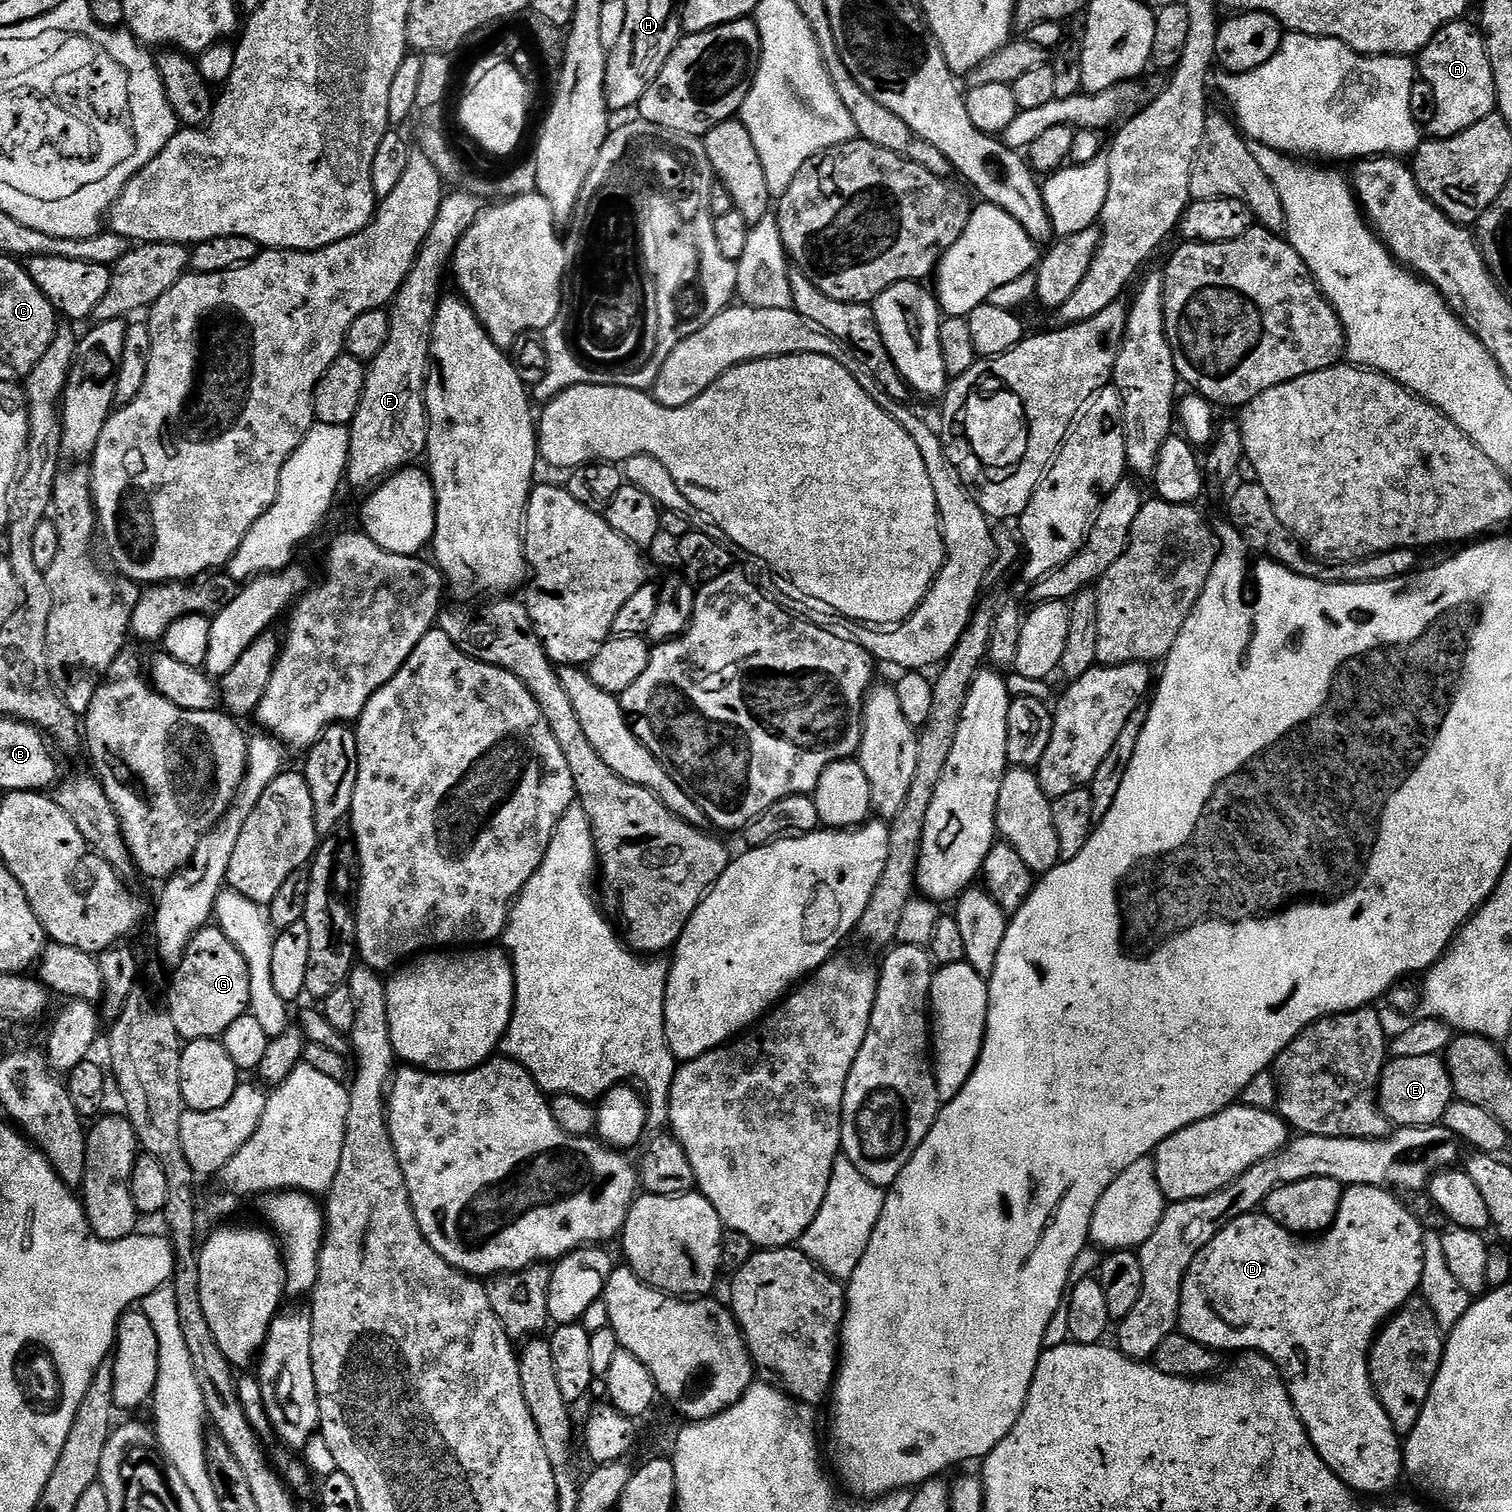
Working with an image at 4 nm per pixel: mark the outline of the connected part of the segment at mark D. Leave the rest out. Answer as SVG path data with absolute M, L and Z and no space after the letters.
M1353 1184L1344 1188L1344 1197L1340 1203L1340 1209L1331 1228L1315 1238L1301 1238L1299 1235L1287 1232L1281 1224L1274 1222L1263 1214L1249 1214L1239 1216L1237 1220L1231 1220L1229 1224L1221 1228L1202 1251L1194 1258L1194 1262L1188 1267L1186 1278L1182 1282L1180 1291L1180 1318L1178 1321L1179 1335L1190 1338L1202 1346L1224 1352L1236 1352L1241 1350L1255 1350L1262 1356L1268 1357L1276 1366L1276 1371L1284 1384L1288 1387L1288 1393L1292 1404L1296 1407L1296 1413L1300 1421L1304 1423L1304 1429L1308 1432L1310 1442L1314 1450L1330 1466L1330 1470L1349 1488L1357 1493L1369 1492L1372 1498L1380 1498L1388 1492L1400 1480L1400 1475L1405 1475L1404 1454L1402 1451L1401 1437L1396 1435L1394 1426L1382 1406L1382 1402L1376 1396L1376 1391L1370 1378L1368 1369L1368 1352L1372 1349L1372 1341L1377 1332L1389 1318L1396 1315L1413 1299L1412 1295L1420 1292L1422 1282L1422 1270L1424 1269L1424 1234L1425 1229L1421 1222L1412 1216L1407 1203L1395 1200L1393 1193L1387 1188L1375 1184Z

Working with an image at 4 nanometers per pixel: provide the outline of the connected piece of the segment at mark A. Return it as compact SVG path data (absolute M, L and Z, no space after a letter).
M1468 18L1451 20L1418 53L1419 79L1428 83L1436 103L1428 128L1426 124L1431 139L1445 140L1454 134L1462 134L1462 130L1474 126L1474 122L1482 122L1482 118L1497 111L1494 74L1484 45L1484 33L1473 21L1472 24Z

